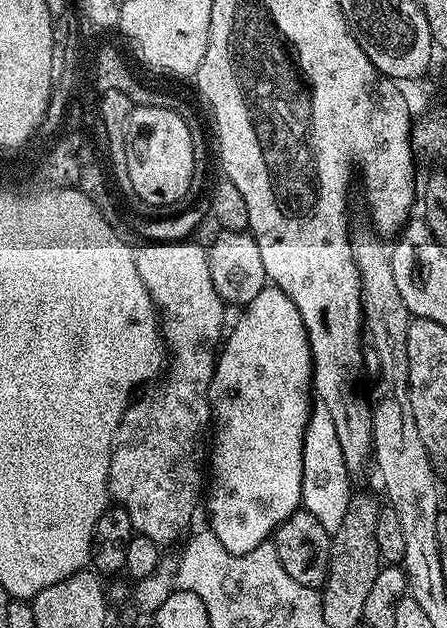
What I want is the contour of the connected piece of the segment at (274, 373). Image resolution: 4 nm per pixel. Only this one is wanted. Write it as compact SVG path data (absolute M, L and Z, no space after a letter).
M267 285L251 303L245 304L242 316L234 328L229 328L224 342L216 355L214 376L210 382L210 409L212 412L212 446L208 451L208 498L204 507L210 510L209 530L214 531L217 540L224 545L232 555L246 554L267 542L274 531L293 511L299 510L302 501L302 443L306 440L310 419L310 399L312 403L312 360L310 357L310 342L304 329L304 321L292 305L292 301L283 291L273 285Z

